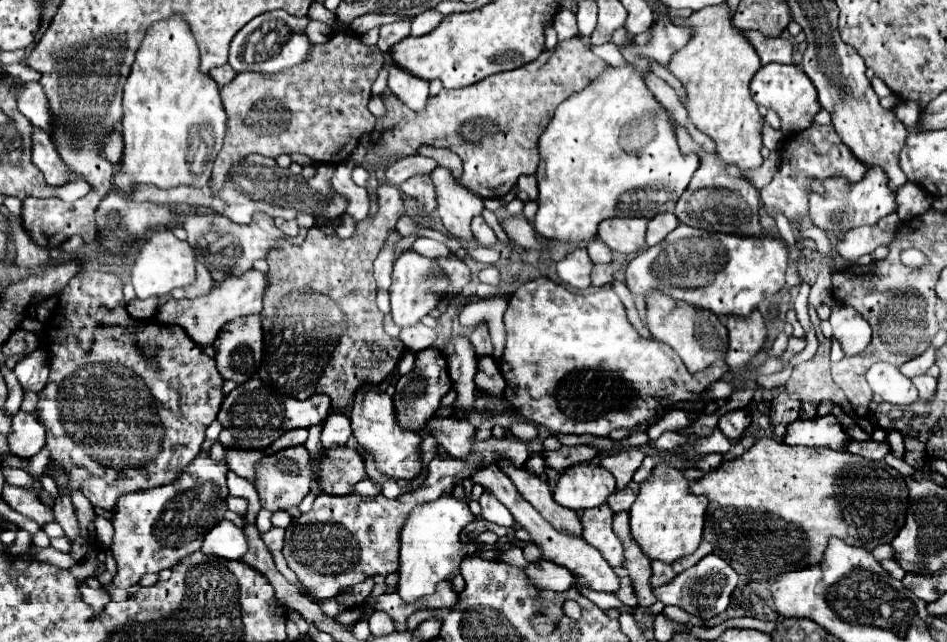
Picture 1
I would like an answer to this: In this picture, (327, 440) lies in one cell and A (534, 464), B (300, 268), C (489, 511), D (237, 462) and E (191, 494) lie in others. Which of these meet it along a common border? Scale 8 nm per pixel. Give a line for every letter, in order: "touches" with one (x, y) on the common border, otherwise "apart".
A: apart
B: touches (336, 411)
C: apart
D: apart
E: apart

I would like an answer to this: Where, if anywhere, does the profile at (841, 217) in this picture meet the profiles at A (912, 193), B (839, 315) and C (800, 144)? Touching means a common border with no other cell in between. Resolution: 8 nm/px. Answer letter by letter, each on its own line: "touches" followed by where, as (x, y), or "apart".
A: touches (895, 203)
B: apart
C: touches (825, 188)

